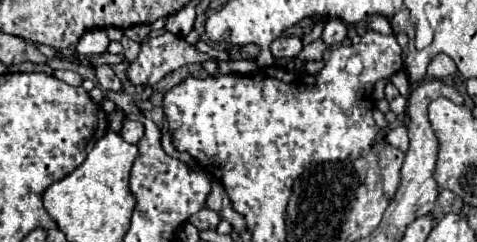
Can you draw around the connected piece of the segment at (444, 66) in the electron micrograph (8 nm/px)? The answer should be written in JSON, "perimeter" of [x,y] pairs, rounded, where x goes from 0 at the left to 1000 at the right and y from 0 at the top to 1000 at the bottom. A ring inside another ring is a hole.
{"perimeter":[[[918,223],[897,273],[897,314],[901,322],[931,322],[948,298],[952,298],[952,256],[935,223]]]}

